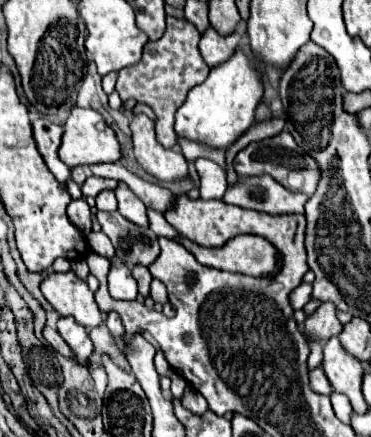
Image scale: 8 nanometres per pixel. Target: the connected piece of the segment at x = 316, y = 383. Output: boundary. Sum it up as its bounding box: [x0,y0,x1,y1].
[309,368,331,394]

